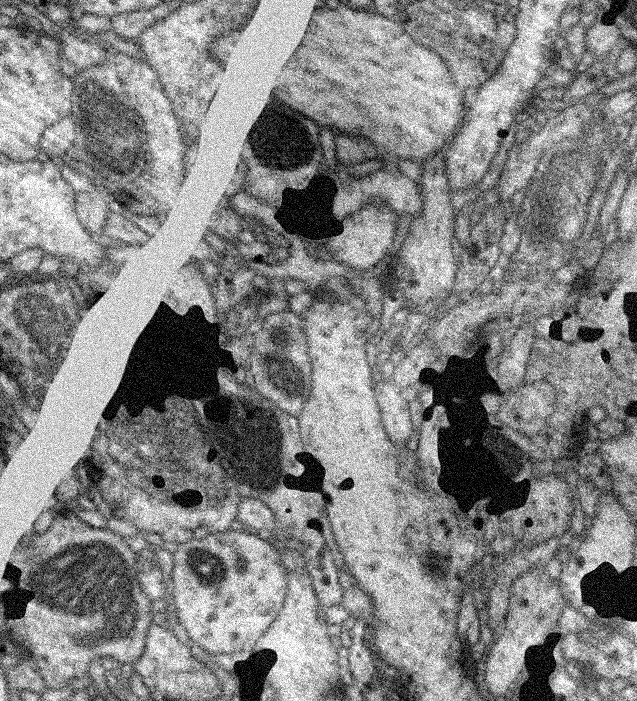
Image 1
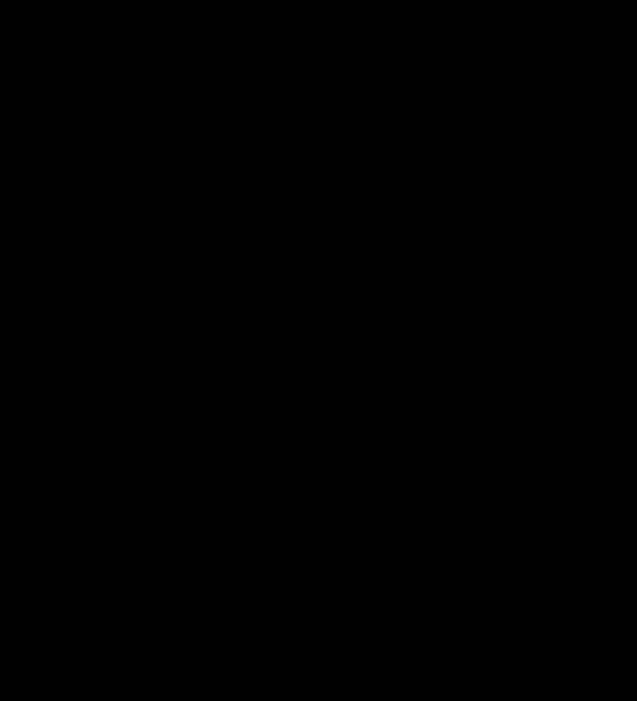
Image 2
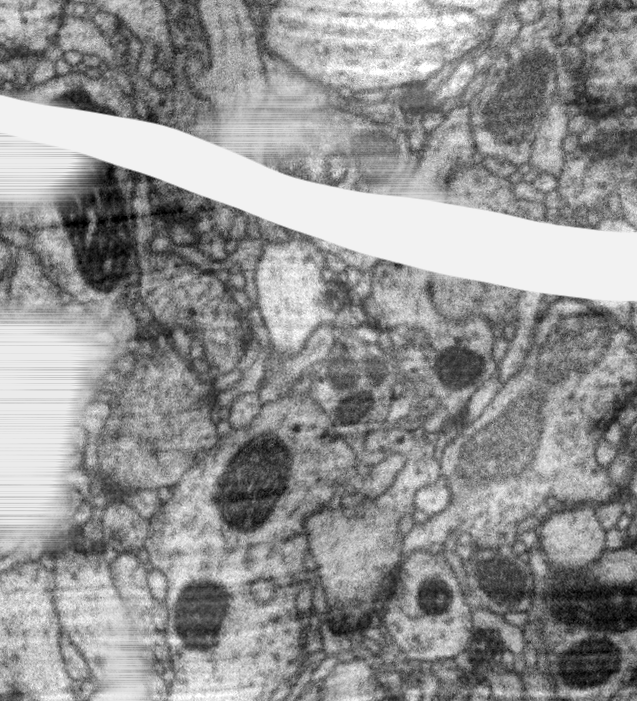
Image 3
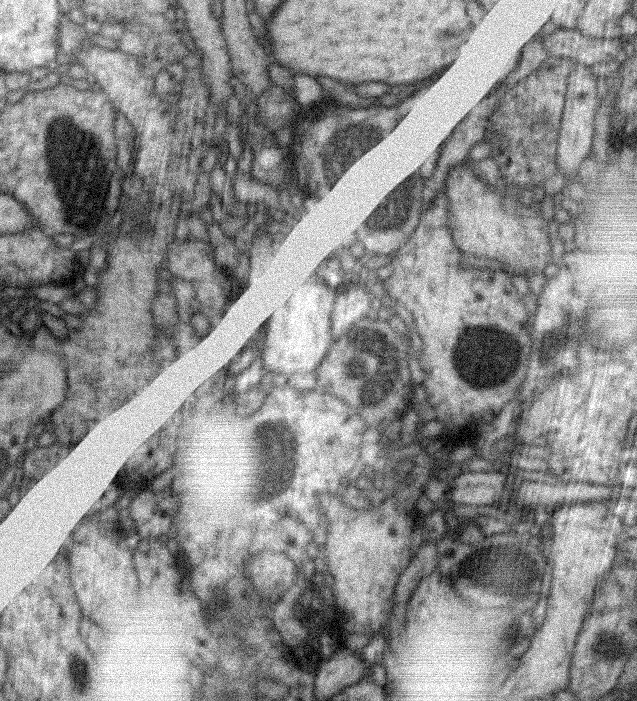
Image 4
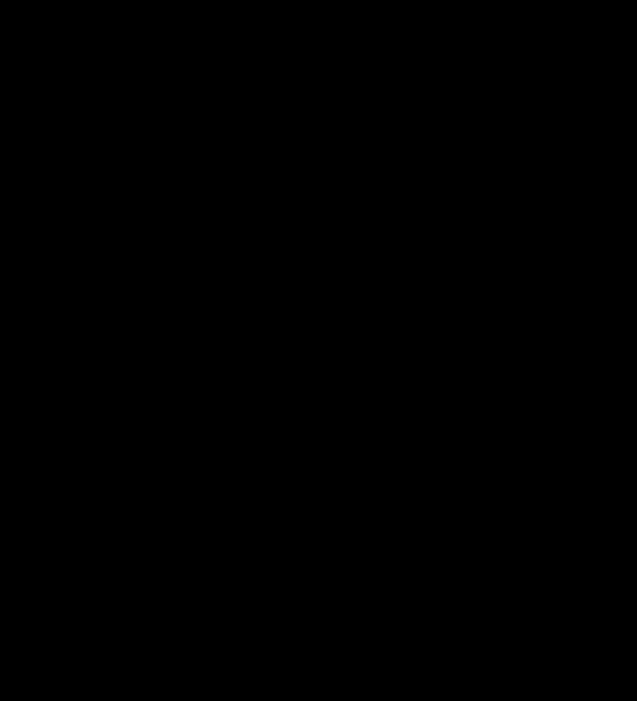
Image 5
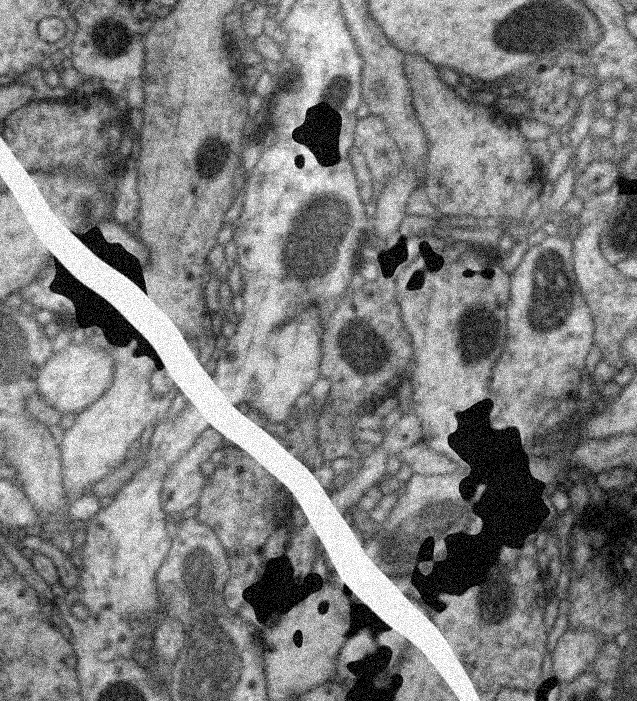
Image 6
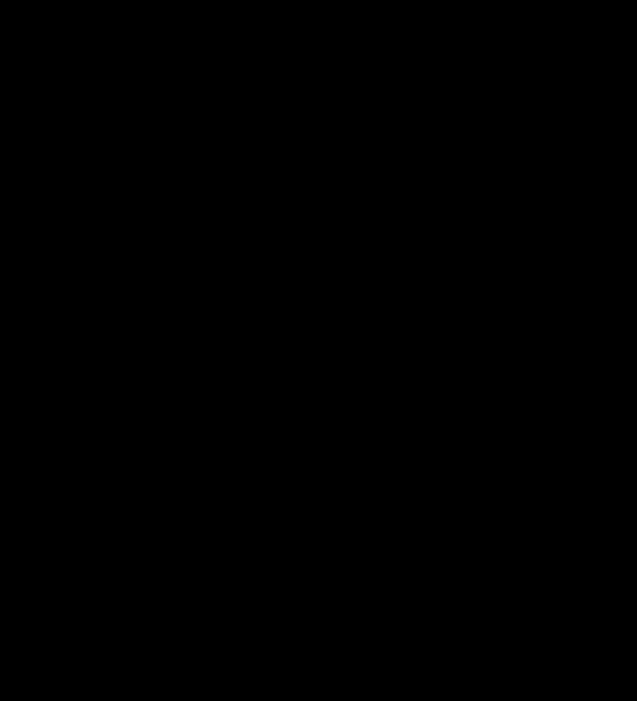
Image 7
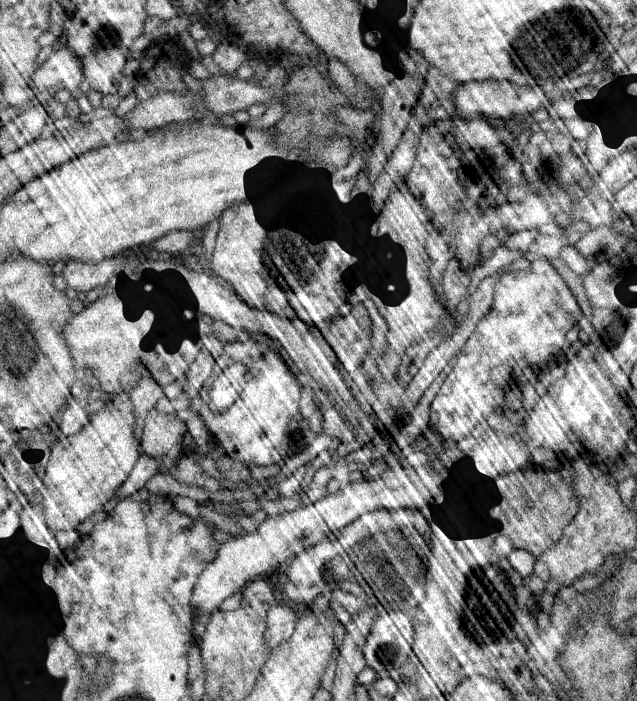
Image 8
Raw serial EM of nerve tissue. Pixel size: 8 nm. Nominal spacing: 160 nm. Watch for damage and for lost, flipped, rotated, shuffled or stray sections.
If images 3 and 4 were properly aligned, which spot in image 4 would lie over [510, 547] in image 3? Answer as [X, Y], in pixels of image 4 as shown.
[523, 536]

